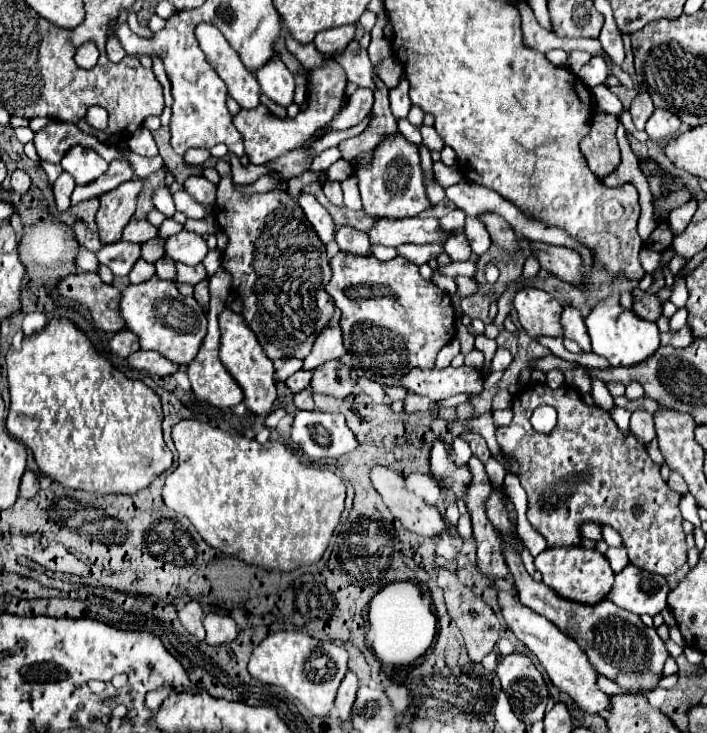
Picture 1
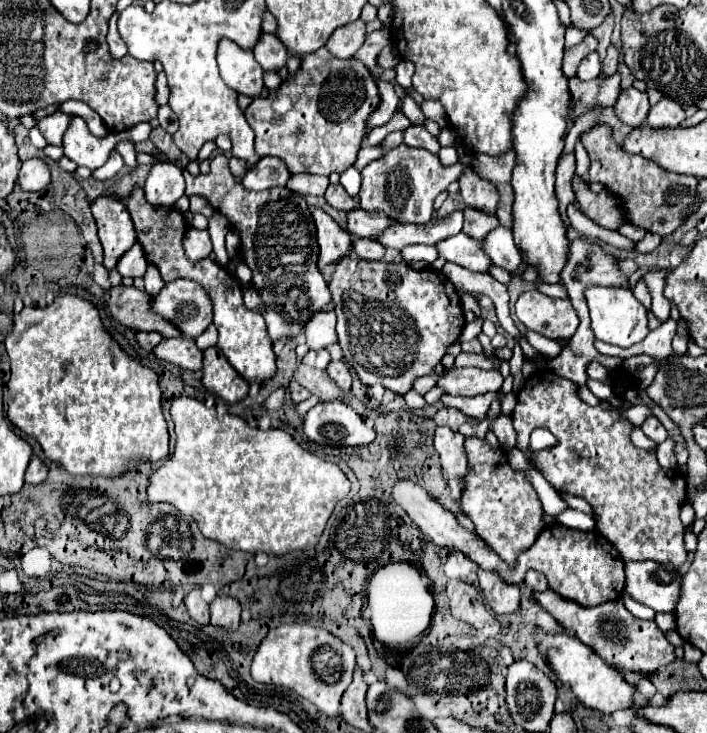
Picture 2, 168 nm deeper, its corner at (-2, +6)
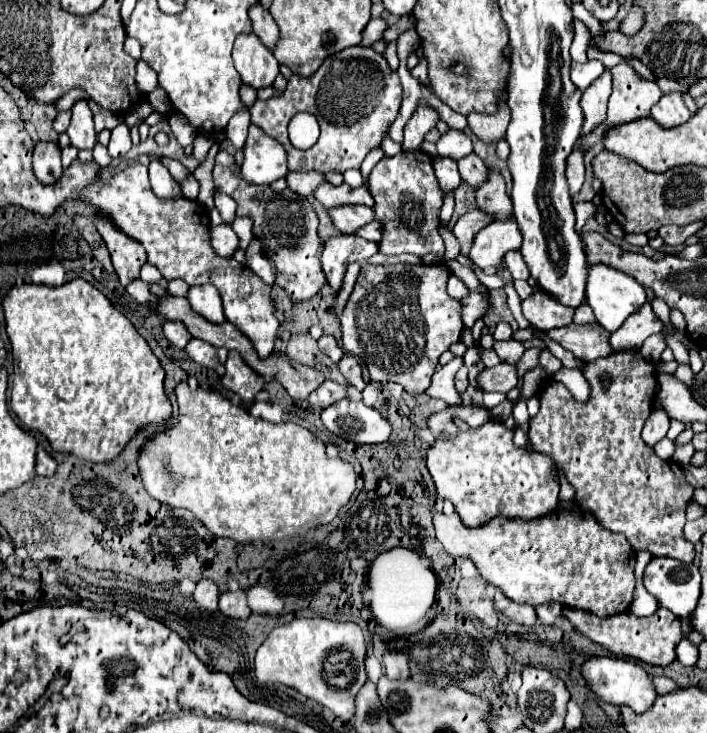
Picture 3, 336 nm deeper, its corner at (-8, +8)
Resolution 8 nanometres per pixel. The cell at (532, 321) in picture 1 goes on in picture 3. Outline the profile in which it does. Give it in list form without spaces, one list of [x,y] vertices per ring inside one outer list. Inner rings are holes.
[[[534,291],[528,299],[522,301],[522,313],[534,327],[550,331],[556,327],[570,325],[574,309],[556,303],[554,297],[550,297],[544,291]]]

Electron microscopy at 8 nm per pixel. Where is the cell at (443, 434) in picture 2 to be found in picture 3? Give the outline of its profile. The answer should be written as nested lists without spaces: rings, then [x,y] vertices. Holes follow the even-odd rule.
[[[448,407],[448,409],[442,409],[442,411],[432,413],[426,423],[428,423],[428,427],[430,427],[430,431],[432,431],[434,435],[446,433],[446,435],[452,437],[452,435],[456,435],[456,431],[458,431],[458,427],[454,425],[452,417],[454,417],[454,409]]]

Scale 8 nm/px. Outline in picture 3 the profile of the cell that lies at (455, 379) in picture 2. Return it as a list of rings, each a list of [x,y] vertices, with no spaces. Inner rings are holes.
[[[500,363],[492,369],[484,369],[478,377],[482,391],[500,391],[508,393],[518,385],[518,369],[510,363]]]

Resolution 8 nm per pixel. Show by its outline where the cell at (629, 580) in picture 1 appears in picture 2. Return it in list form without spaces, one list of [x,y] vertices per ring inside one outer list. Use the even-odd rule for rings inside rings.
[[[626,561],[624,593],[654,611],[674,611],[682,575],[668,563]]]

